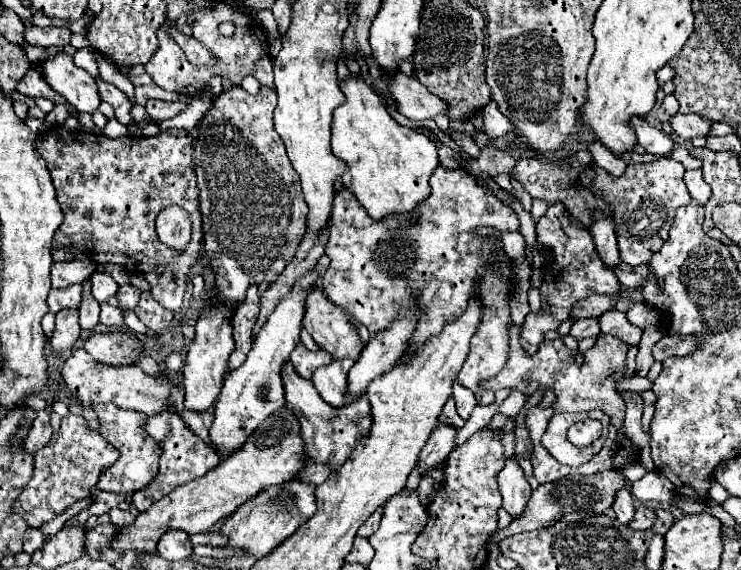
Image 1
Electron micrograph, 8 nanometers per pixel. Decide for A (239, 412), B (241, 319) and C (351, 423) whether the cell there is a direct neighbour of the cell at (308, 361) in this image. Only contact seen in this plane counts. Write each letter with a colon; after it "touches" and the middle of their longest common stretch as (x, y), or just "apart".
A: touches (292, 351)
B: apart
C: touches (297, 372)

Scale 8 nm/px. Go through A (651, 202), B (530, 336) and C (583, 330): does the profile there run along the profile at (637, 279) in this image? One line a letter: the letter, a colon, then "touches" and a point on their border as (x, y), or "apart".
A: touches (636, 265)
B: touches (618, 280)
C: apart

